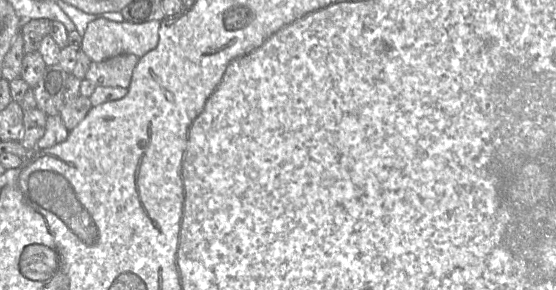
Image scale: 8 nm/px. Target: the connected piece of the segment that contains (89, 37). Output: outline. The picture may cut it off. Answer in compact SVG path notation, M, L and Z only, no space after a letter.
M95 19L88 24L82 37L81 51L92 62L122 54L134 54L140 58L157 47L159 28L159 21L133 24Z

